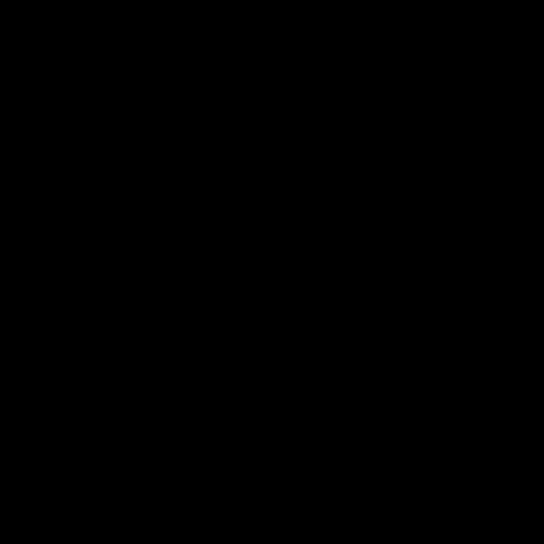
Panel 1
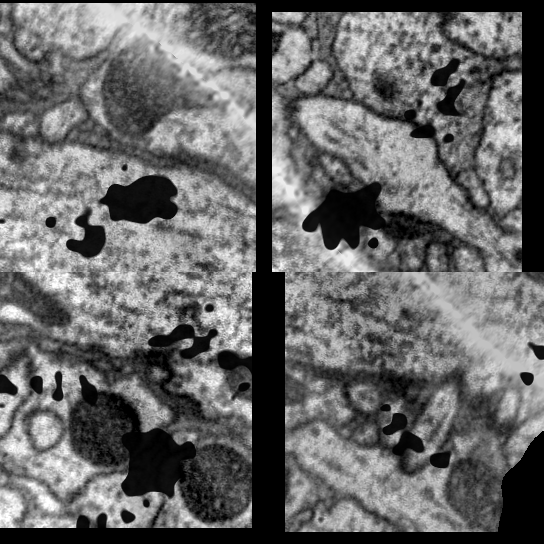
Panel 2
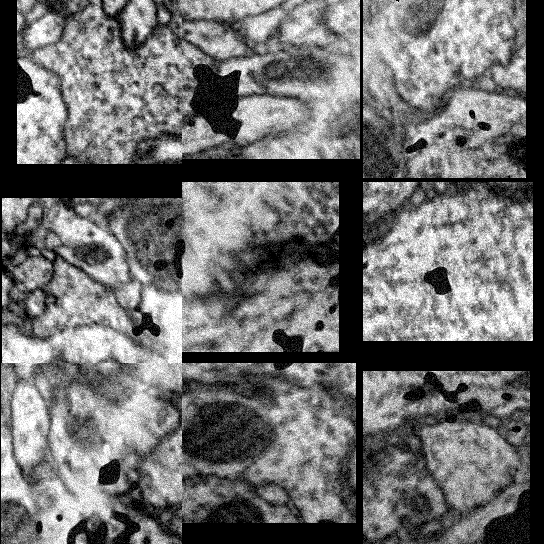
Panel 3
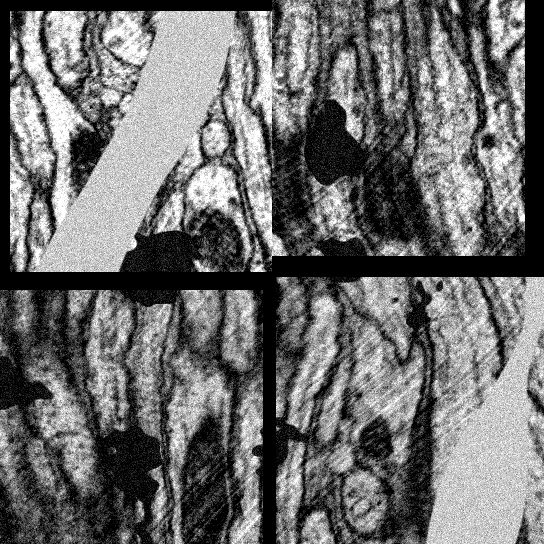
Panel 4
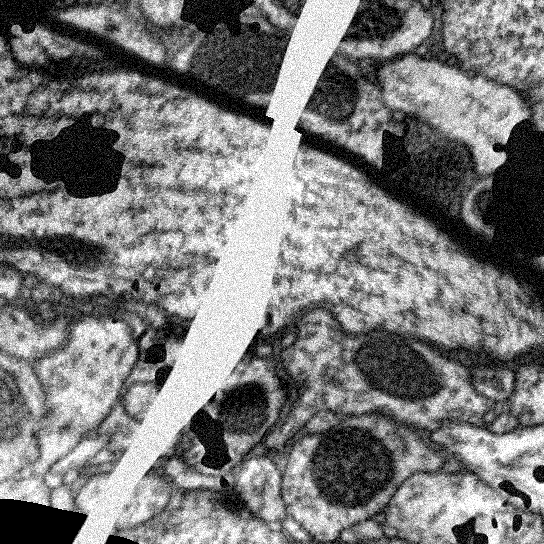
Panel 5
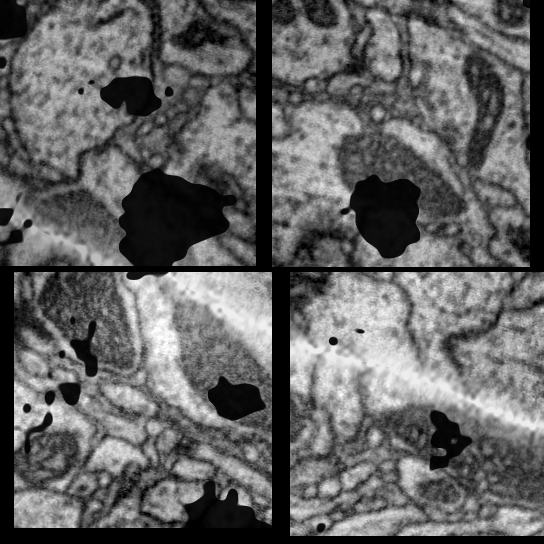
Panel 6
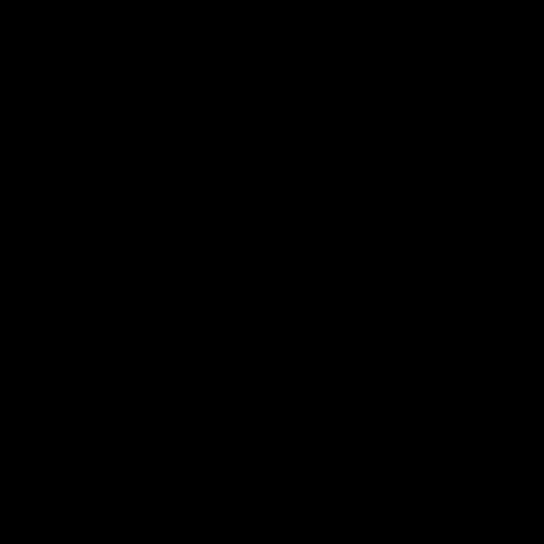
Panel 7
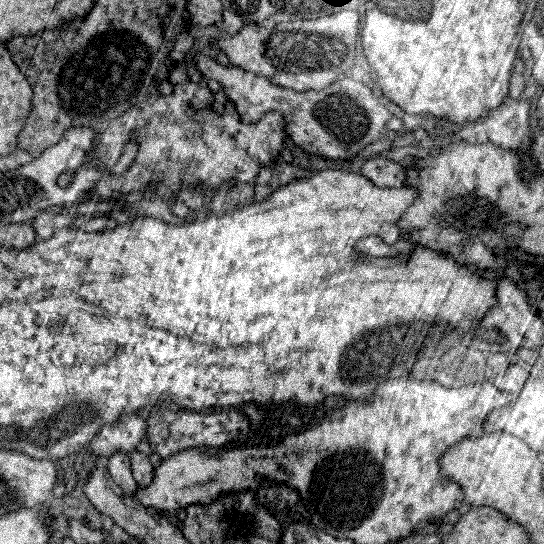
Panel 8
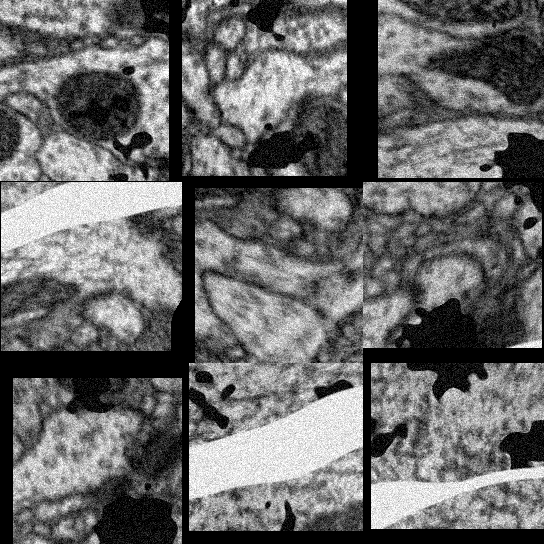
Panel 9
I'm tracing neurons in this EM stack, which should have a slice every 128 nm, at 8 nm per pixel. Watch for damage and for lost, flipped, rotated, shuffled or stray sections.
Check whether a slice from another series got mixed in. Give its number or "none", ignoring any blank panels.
4

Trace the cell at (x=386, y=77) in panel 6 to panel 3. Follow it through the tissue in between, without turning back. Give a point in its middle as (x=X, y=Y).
(x=303, y=27)

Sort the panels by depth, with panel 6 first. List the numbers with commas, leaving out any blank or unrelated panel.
6, 8, 9, 2, 5, 3

